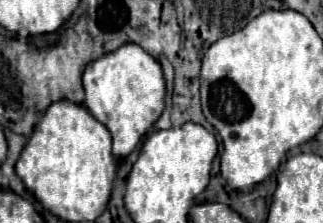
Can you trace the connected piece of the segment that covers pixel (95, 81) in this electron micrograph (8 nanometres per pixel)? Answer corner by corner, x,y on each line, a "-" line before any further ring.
123,44
117,50
89,62
83,72
83,86
83,104
111,132
115,158
131,154
165,108
165,78
161,64
137,44

